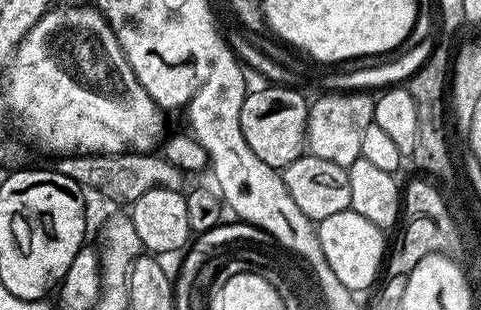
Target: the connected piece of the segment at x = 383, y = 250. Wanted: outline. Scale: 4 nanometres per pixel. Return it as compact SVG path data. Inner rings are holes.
M351 211L331 214L330 217L317 221L316 227L320 238L320 248L324 250L324 255L329 266L332 266L333 273L348 291L360 294L365 288L379 283L378 272L380 276L388 255L387 233L383 229L372 226L368 218Z

